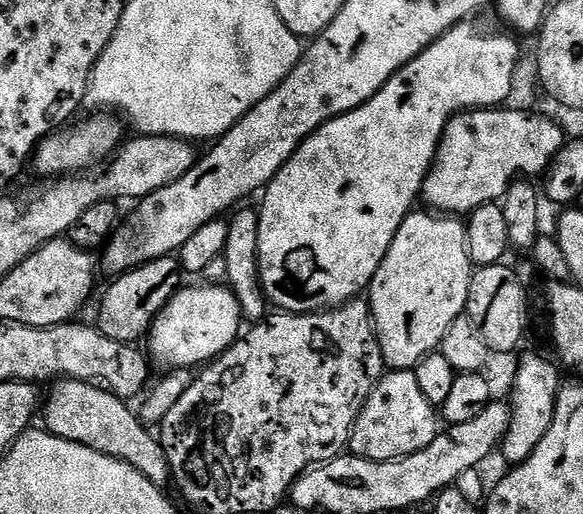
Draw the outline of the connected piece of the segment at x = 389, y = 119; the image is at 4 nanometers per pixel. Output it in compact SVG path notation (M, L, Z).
M463 22L455 28L449 28L439 40L432 42L432 46L428 46L428 50L424 50L416 58L412 58L412 62L405 64L367 104L362 104L356 110L320 125L295 150L292 158L288 158L283 168L270 179L261 197L263 198L262 208L260 207L258 212L260 222L258 269L266 299L273 307L275 304L275 309L284 312L324 312L361 297L369 289L380 262L384 262L384 254L388 254L388 246L392 246L392 238L396 238L396 230L400 230L404 218L415 207L414 199L417 201L421 197L422 183L426 181L426 175L430 172L434 156L438 153L438 144L442 140L450 117L458 115L463 110L485 110L507 103L512 78L520 59L518 44L513 40L515 37L509 31L497 32L496 29L489 28L486 24L474 23L478 22Z

